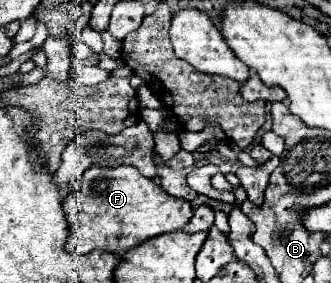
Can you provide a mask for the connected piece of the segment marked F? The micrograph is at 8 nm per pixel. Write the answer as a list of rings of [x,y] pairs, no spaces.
[[[92,165],[78,183],[70,185],[70,193],[64,199],[64,215],[70,227],[66,243],[70,253],[86,255],[102,249],[124,255],[146,239],[182,229],[192,217],[192,205],[186,203],[186,199],[168,195],[152,179],[140,175],[134,165]]]

